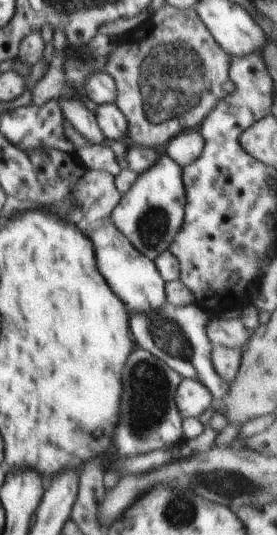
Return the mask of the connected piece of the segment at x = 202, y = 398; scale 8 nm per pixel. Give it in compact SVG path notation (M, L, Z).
M183 378L180 381L175 394L175 403L183 417L197 419L202 412L208 410L212 401L212 393L199 380Z

